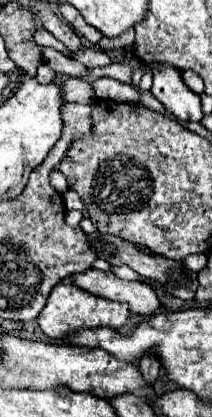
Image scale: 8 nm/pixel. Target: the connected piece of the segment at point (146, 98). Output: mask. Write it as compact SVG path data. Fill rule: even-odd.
M135 85L134 87L136 87L136 89L138 89L138 91L140 91L141 93L140 103L142 103L142 105L144 105L145 107L148 107L149 109L152 109L153 111L158 111L158 113L162 113L163 115L166 115L171 119L178 121L178 119L176 119L174 115L172 115L168 111L166 111L166 109L164 109L163 105L157 99L155 99L150 92L142 91L138 86L135 86Z

